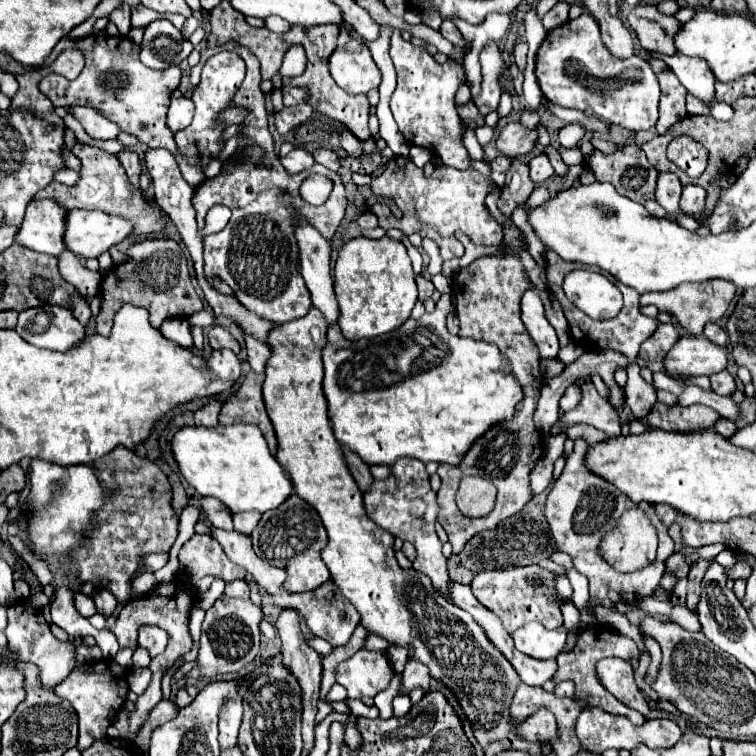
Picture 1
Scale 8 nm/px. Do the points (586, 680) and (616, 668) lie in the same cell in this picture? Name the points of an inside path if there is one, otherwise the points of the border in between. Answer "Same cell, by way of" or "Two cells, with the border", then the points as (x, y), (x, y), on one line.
Two cells, with the border (631, 662), (616, 657), (601, 659), (597, 663), (596, 674), (598, 674), (600, 682), (621, 703), (628, 705), (631, 709), (640, 711), (646, 717)

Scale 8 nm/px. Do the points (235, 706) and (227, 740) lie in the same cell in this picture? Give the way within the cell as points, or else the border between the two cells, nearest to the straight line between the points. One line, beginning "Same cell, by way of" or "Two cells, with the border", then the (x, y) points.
Same cell, by way of (229, 740)

